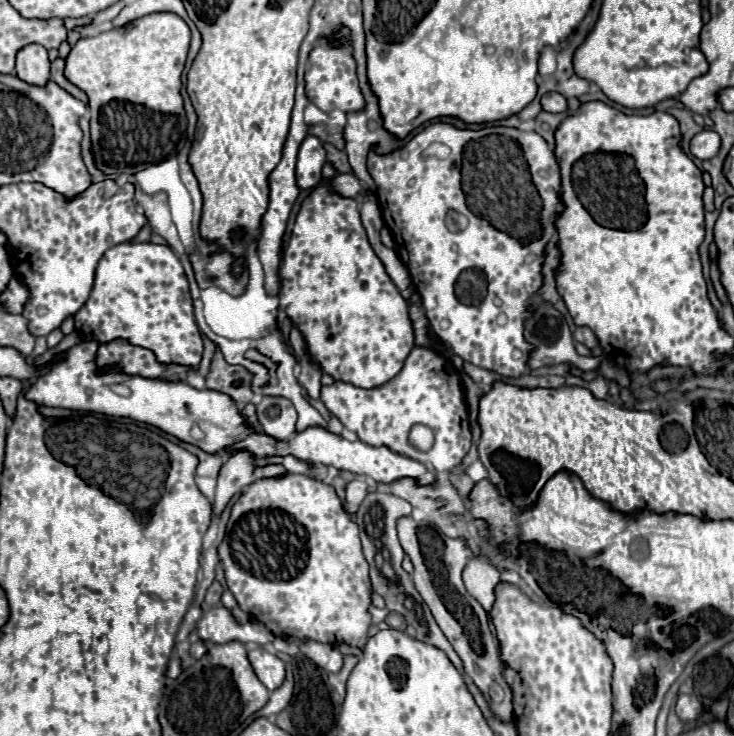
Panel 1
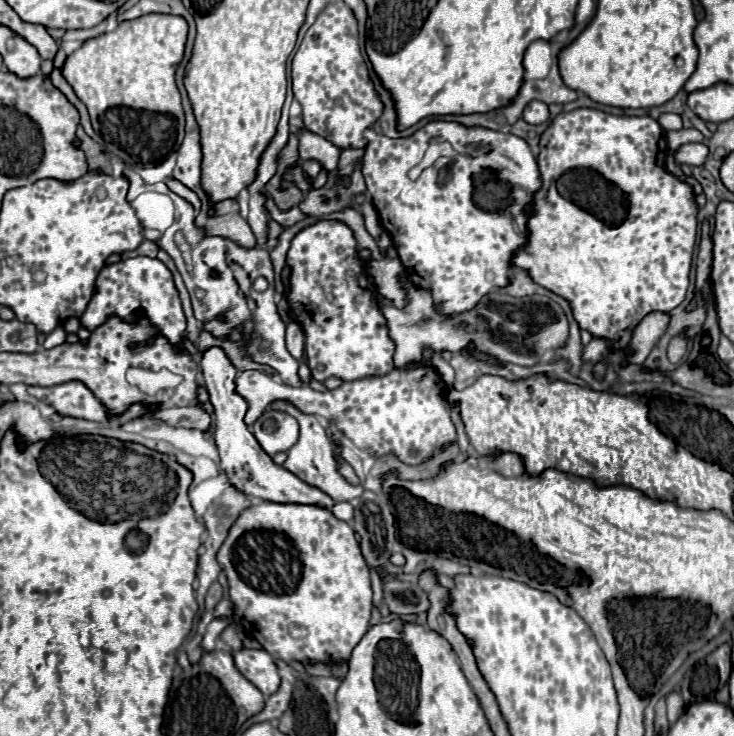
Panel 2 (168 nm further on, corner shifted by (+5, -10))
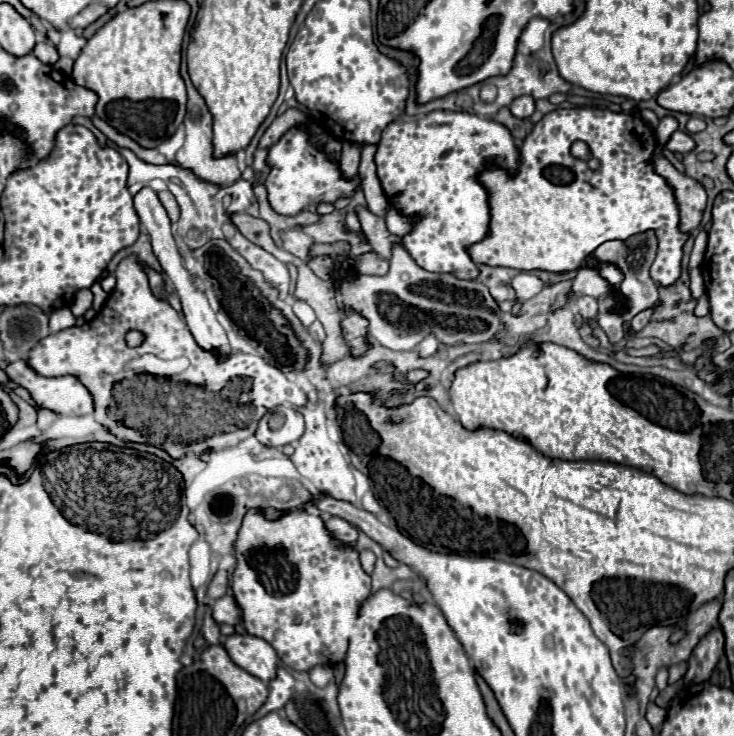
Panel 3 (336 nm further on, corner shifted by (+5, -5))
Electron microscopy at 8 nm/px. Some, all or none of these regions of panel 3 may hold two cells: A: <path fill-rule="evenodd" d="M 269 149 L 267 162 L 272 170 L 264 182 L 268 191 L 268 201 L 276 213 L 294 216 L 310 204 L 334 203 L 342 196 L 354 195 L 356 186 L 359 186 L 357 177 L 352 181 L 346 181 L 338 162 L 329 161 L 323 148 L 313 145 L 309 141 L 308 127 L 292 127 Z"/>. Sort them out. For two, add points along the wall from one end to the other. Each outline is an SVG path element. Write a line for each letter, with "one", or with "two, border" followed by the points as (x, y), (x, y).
A: one

